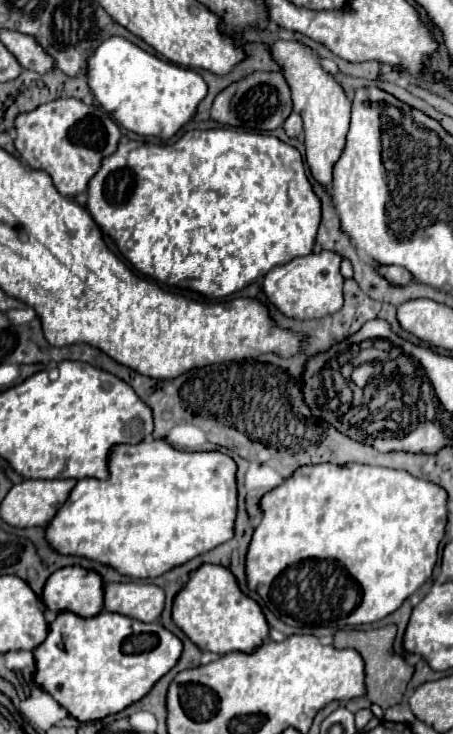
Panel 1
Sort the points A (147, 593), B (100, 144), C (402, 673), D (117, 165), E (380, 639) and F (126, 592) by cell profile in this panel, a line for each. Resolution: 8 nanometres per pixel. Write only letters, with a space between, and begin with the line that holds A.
A F
B
C E
D

